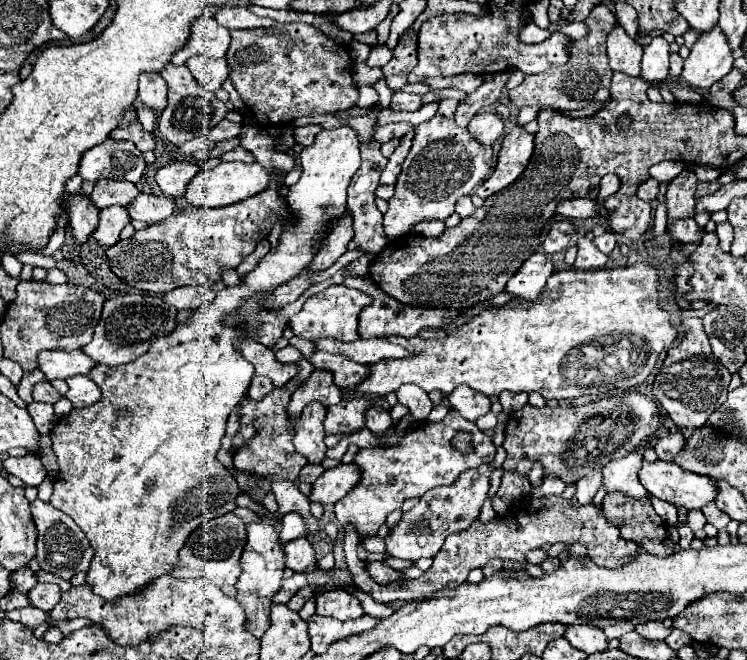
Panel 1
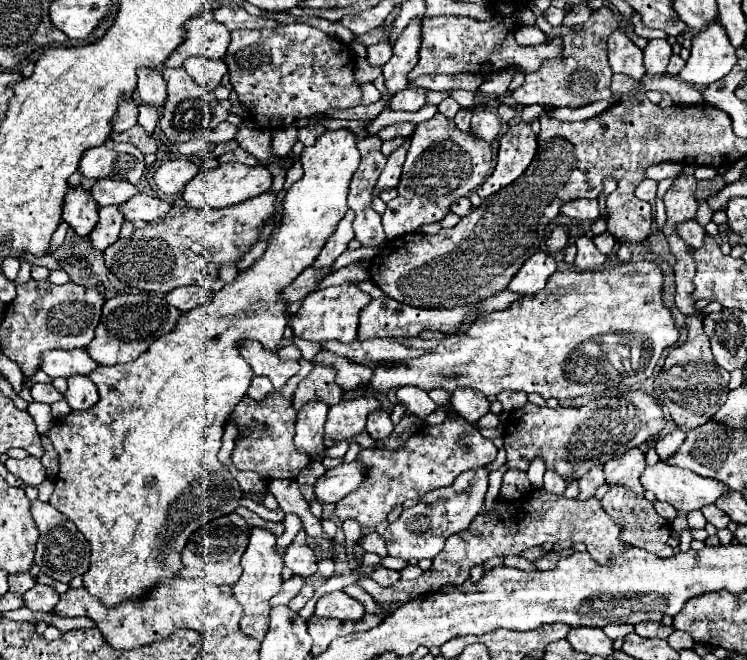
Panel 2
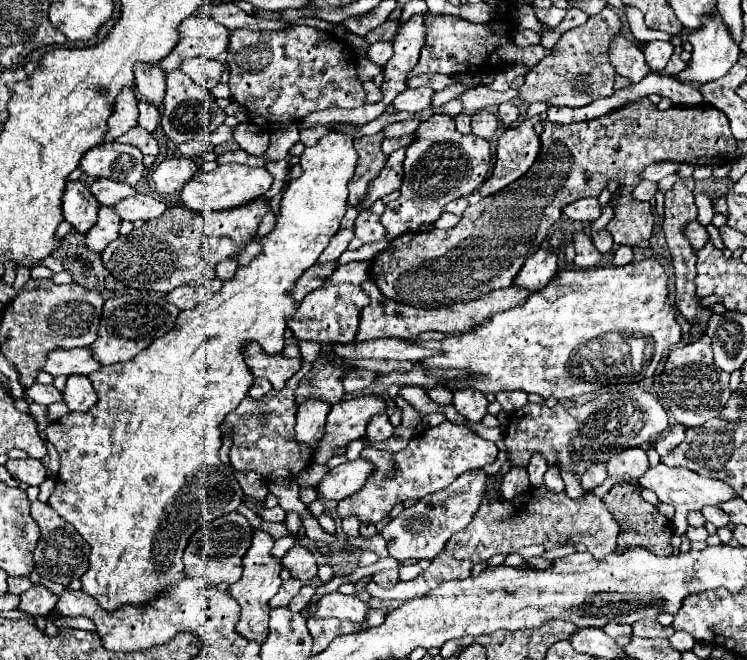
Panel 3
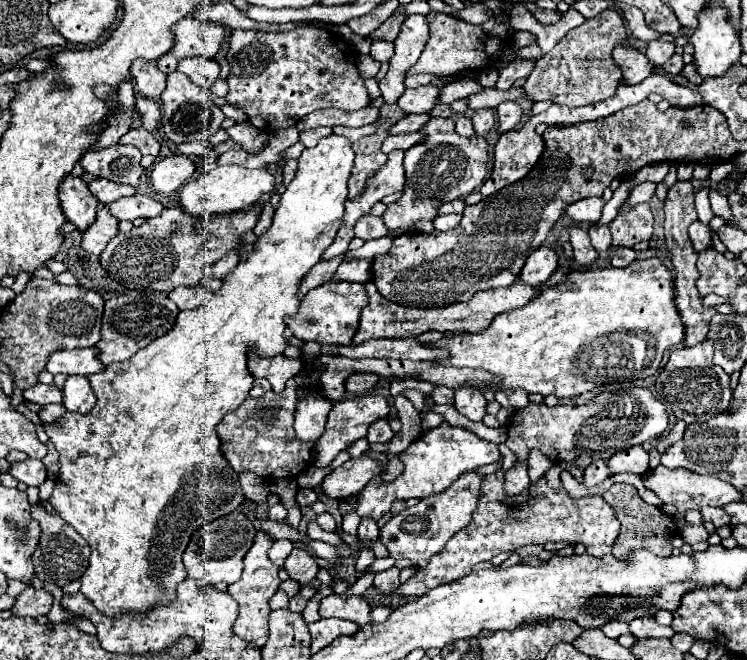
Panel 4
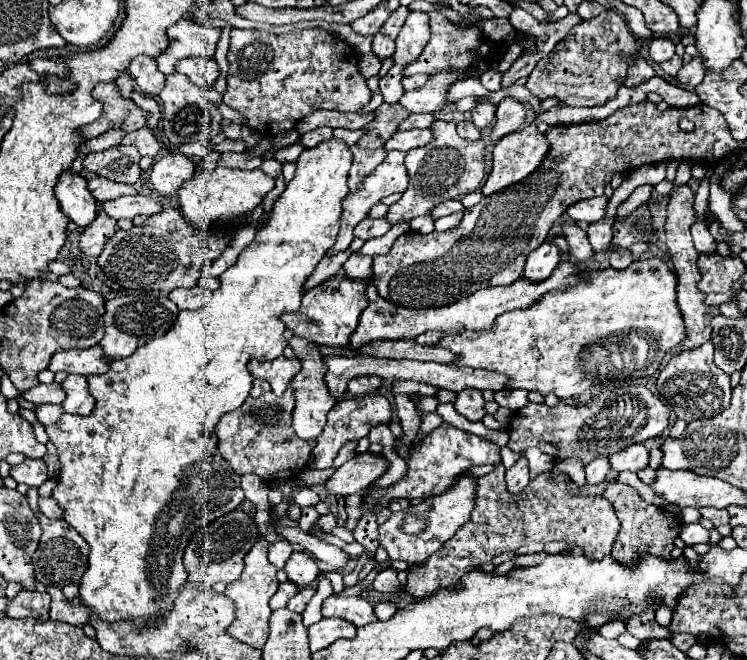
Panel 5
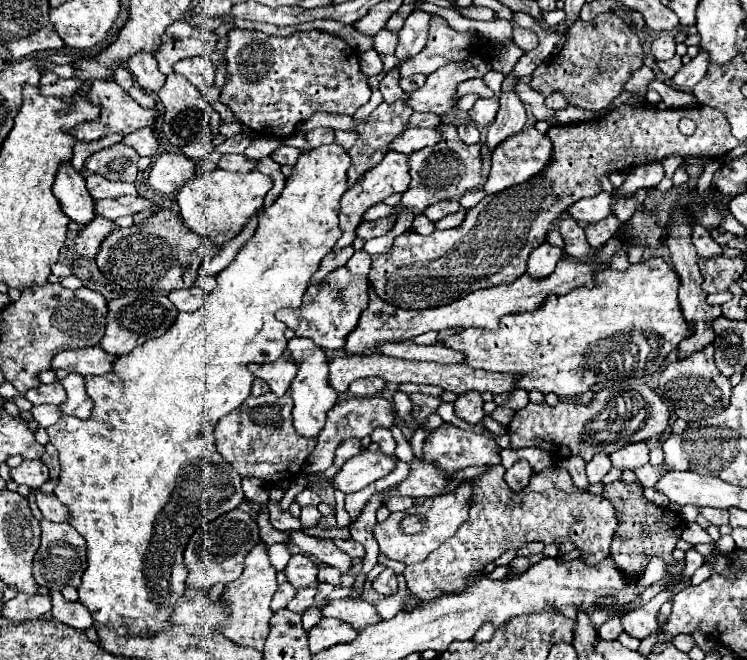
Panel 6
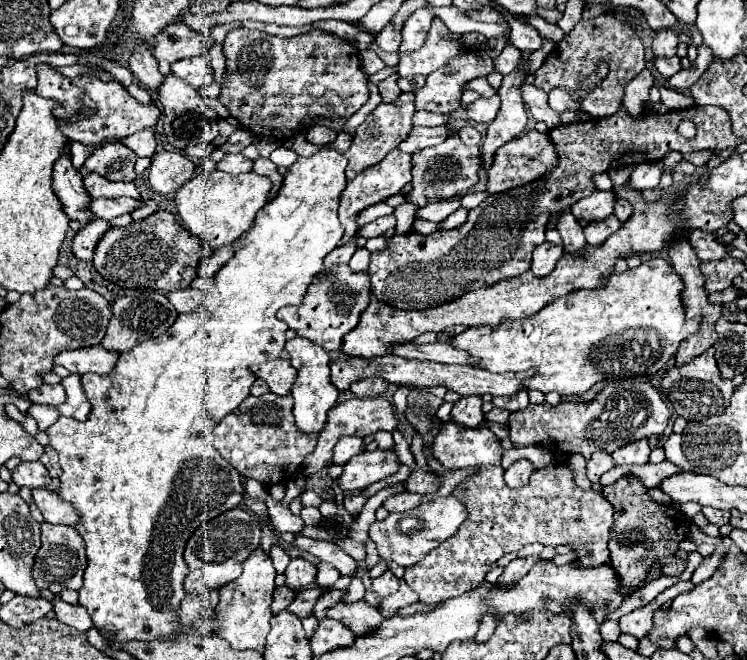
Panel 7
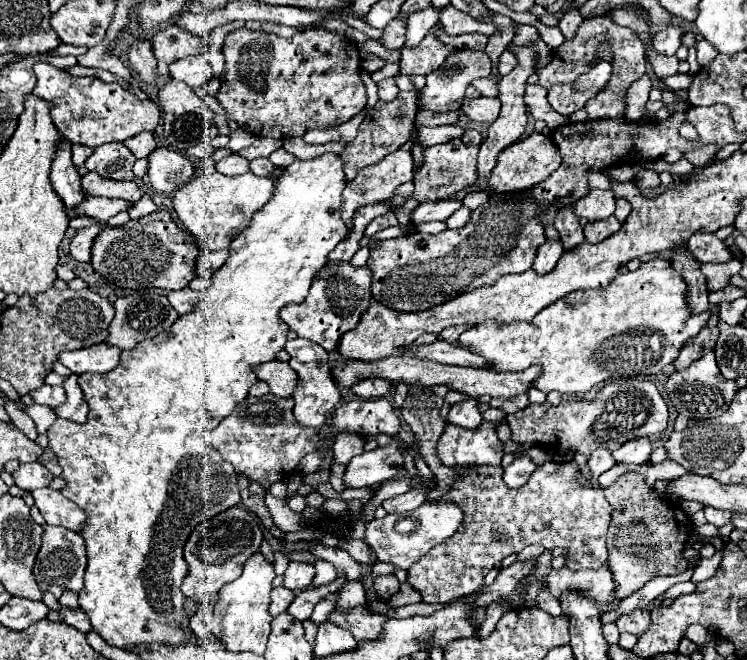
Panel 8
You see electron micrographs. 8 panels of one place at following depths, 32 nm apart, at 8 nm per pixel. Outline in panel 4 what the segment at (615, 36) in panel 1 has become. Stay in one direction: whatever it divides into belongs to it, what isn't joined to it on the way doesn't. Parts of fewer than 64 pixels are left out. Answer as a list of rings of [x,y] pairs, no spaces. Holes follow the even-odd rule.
[[[618,44],[612,50],[612,60],[614,64],[618,64],[618,68],[622,68],[622,74],[628,80],[628,84],[638,84],[652,74],[652,66],[646,60],[646,56],[630,44]]]

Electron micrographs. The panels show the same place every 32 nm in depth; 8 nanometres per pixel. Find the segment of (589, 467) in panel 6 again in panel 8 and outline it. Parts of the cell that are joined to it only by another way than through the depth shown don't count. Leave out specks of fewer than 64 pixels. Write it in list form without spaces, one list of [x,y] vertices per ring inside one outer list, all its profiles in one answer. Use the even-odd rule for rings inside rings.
[[[602,448],[594,450],[592,456],[588,458],[588,468],[590,468],[592,480],[598,480],[598,476],[600,476],[602,472],[610,470],[614,464],[616,464],[616,462],[614,462],[614,458],[612,458],[612,454],[610,454],[608,450],[602,450]]]

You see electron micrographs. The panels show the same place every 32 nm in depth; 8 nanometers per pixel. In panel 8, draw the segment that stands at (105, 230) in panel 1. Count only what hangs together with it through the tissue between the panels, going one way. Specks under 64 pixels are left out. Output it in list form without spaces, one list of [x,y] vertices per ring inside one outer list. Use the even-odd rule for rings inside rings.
[[[96,222],[96,224],[76,232],[76,236],[72,238],[72,244],[70,244],[70,254],[78,262],[90,262],[90,258],[92,258],[92,244],[94,244],[96,236],[102,232],[102,228],[106,228],[106,222]]]

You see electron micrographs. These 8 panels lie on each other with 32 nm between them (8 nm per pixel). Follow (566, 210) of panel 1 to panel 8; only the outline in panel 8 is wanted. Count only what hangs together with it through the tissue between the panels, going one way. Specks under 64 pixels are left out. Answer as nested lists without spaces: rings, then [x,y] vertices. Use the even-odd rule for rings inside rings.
[[[590,190],[588,196],[580,198],[574,204],[574,212],[578,218],[596,222],[614,214],[614,202],[616,200],[614,200],[612,190]]]

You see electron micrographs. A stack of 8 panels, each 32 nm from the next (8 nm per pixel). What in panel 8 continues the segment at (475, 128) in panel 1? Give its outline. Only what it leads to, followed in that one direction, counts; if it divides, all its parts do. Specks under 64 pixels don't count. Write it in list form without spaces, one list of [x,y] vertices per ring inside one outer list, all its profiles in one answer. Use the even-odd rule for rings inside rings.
[[[476,98],[472,102],[464,102],[462,104],[462,112],[474,120],[474,122],[482,122],[482,124],[492,124],[500,112],[500,100],[498,98]]]

